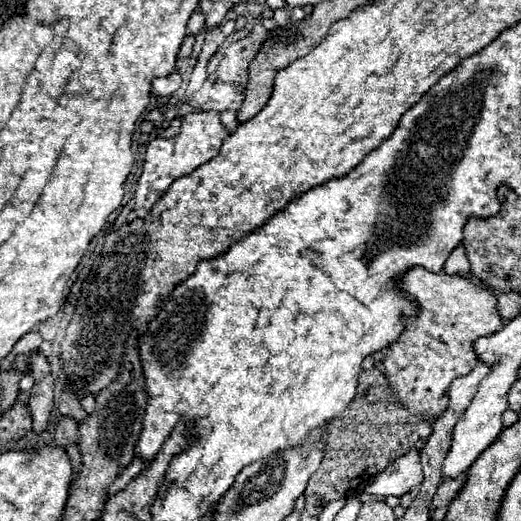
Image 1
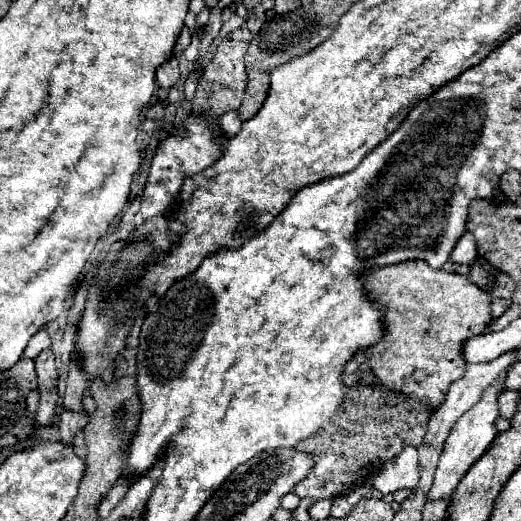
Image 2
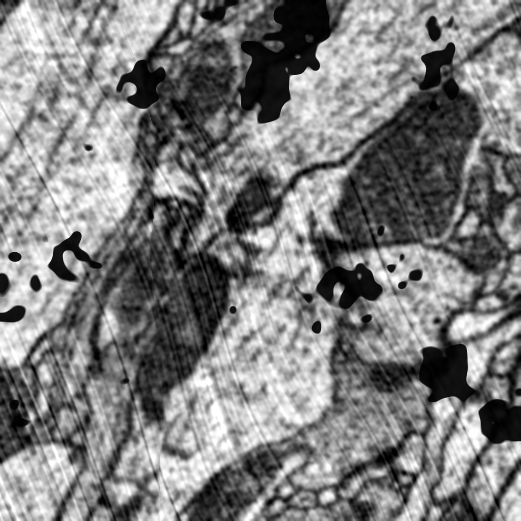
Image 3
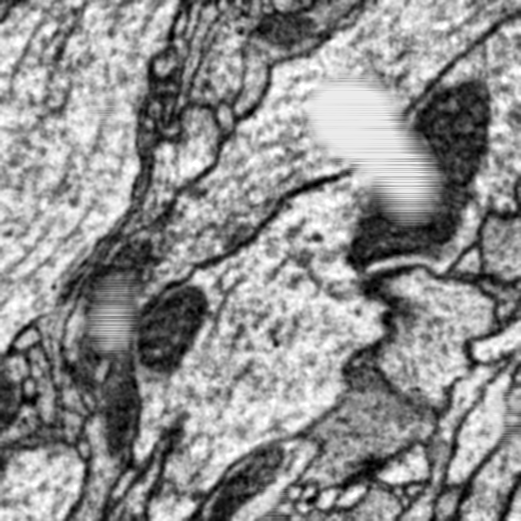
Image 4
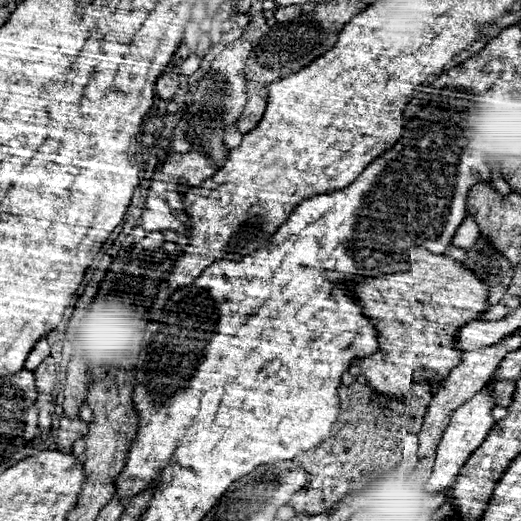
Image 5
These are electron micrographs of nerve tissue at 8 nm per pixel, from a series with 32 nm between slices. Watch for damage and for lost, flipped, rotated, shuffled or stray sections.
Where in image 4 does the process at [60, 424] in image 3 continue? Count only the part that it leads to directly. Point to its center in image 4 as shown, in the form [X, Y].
[72, 422]

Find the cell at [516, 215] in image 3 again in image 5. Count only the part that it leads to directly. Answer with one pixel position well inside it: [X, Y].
[507, 221]

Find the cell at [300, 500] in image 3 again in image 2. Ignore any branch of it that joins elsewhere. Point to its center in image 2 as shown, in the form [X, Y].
[302, 514]

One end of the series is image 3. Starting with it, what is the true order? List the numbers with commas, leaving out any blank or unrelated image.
3, 5, 2, 4, 1

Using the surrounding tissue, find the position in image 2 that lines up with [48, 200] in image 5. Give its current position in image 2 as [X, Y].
[48, 188]

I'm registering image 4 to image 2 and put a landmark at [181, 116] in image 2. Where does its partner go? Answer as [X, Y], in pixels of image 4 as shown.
[177, 112]

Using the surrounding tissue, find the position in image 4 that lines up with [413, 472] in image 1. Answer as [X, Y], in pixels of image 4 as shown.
[421, 468]

